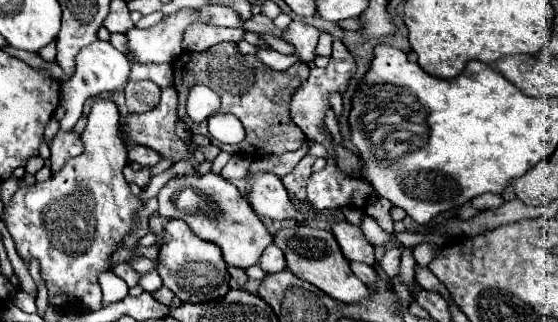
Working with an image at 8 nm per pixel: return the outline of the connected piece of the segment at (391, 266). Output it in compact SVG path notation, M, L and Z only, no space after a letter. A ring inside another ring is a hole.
M398 242L392 250L386 250L386 254L384 254L382 262L380 262L382 270L388 274L390 280L398 278L398 274L400 274L400 254L402 254L402 244Z

